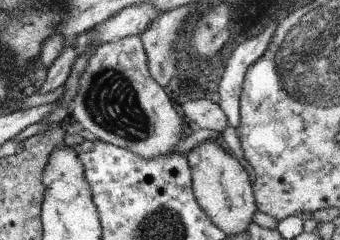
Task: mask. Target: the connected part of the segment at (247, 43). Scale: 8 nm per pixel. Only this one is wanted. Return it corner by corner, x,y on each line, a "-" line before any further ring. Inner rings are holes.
271,18
262,32
237,44
225,62
225,72
219,82
221,100
218,106
226,115
228,124
235,128
240,125
240,97
245,74
251,64
263,57
277,27
276,18

